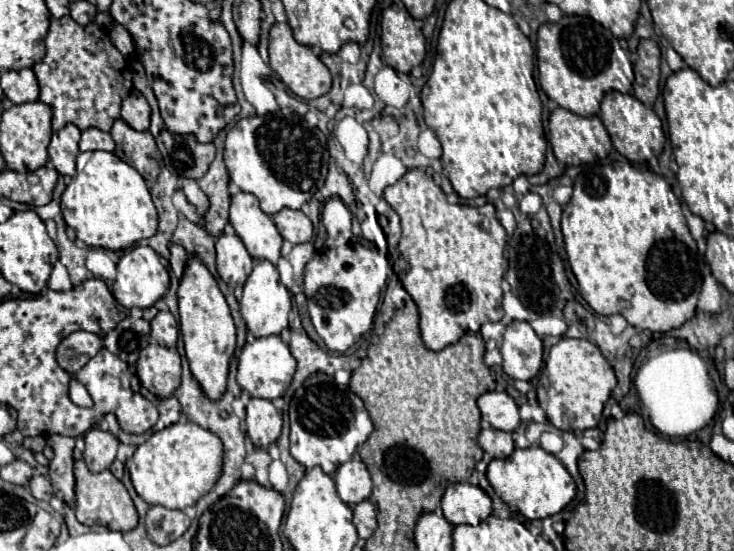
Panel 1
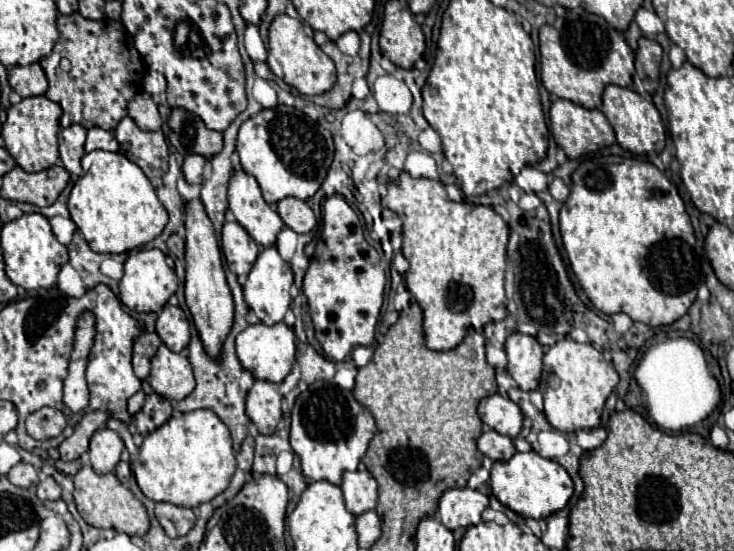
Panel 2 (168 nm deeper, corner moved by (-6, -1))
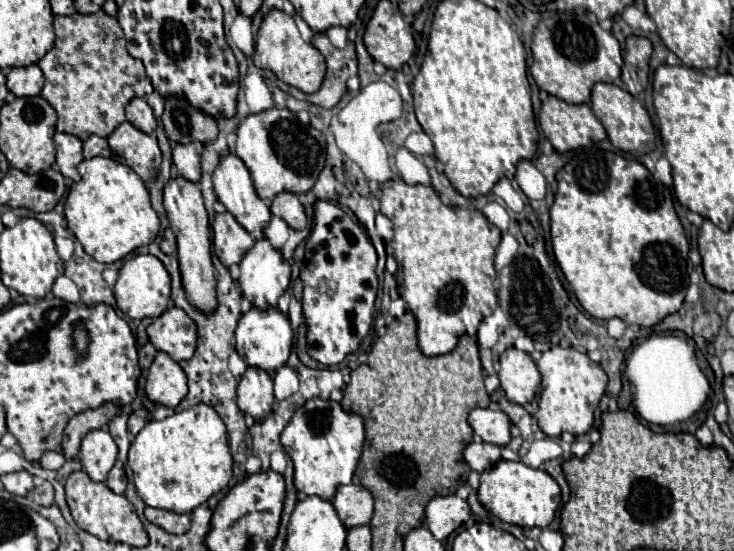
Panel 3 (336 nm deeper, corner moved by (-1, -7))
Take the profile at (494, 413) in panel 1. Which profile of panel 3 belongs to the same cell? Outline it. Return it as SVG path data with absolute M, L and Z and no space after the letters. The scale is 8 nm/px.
M475 408L469 414L469 424L473 428L473 432L489 444L497 444L497 446L505 446L511 442L511 420L509 416L505 416L505 412L501 410L493 410L493 408Z

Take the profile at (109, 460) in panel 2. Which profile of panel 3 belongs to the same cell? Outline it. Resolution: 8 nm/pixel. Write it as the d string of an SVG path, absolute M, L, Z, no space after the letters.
M103 428L91 430L81 442L79 460L91 480L105 482L109 470L117 460L117 444L113 436Z

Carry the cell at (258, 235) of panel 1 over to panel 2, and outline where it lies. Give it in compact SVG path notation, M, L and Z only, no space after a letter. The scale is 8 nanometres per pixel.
M238 170L230 176L228 182L228 206L244 230L260 244L274 246L276 236L282 230L284 222L262 198L260 186L254 176L244 170Z

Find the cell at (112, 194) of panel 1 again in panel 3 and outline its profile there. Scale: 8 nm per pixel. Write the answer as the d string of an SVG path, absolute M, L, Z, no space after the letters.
M95 156L79 164L81 180L69 188L65 200L67 228L81 242L83 250L97 262L113 264L135 248L147 246L157 236L159 216L151 206L143 180L125 164L113 158Z

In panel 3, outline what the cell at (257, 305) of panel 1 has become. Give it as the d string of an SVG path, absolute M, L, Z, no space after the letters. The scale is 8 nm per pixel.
M259 238L239 264L239 286L255 308L277 308L279 296L289 288L291 266L269 240Z

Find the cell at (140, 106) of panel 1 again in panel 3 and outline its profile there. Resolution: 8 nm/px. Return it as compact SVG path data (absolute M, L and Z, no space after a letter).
M133 98L129 104L127 104L127 108L125 108L125 112L127 112L127 120L137 128L137 130L141 130L141 132L145 132L145 134L153 134L153 130L155 130L155 116L153 116L153 110L149 108L149 104L143 100L143 98Z

